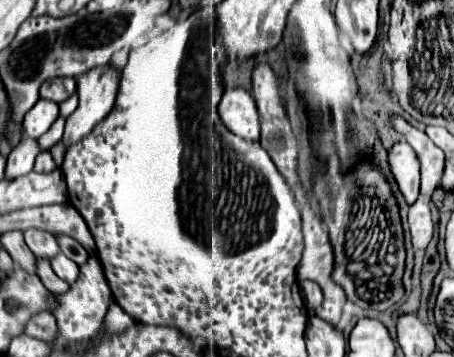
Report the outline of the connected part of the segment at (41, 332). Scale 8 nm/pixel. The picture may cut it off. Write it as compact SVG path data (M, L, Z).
M36 313L28 325L26 325L26 335L36 337L40 341L50 341L54 335L58 335L58 325L54 323L54 315L50 313Z

